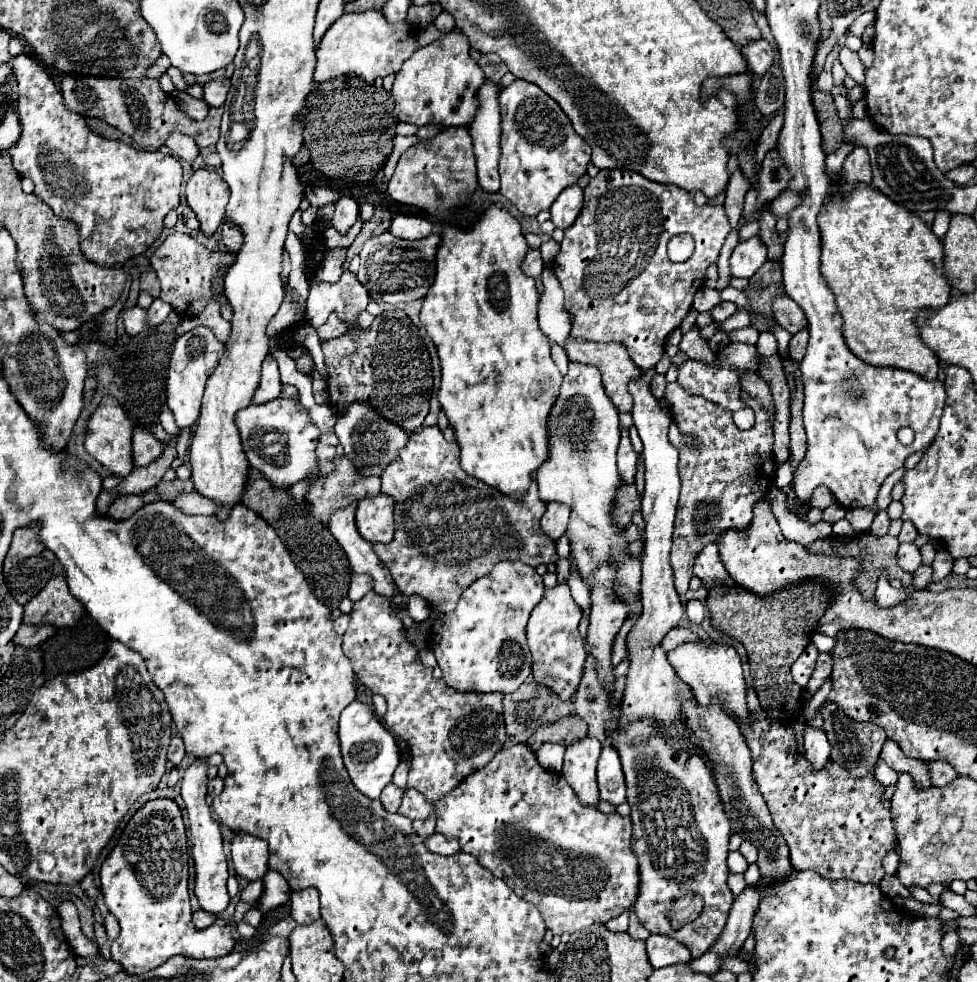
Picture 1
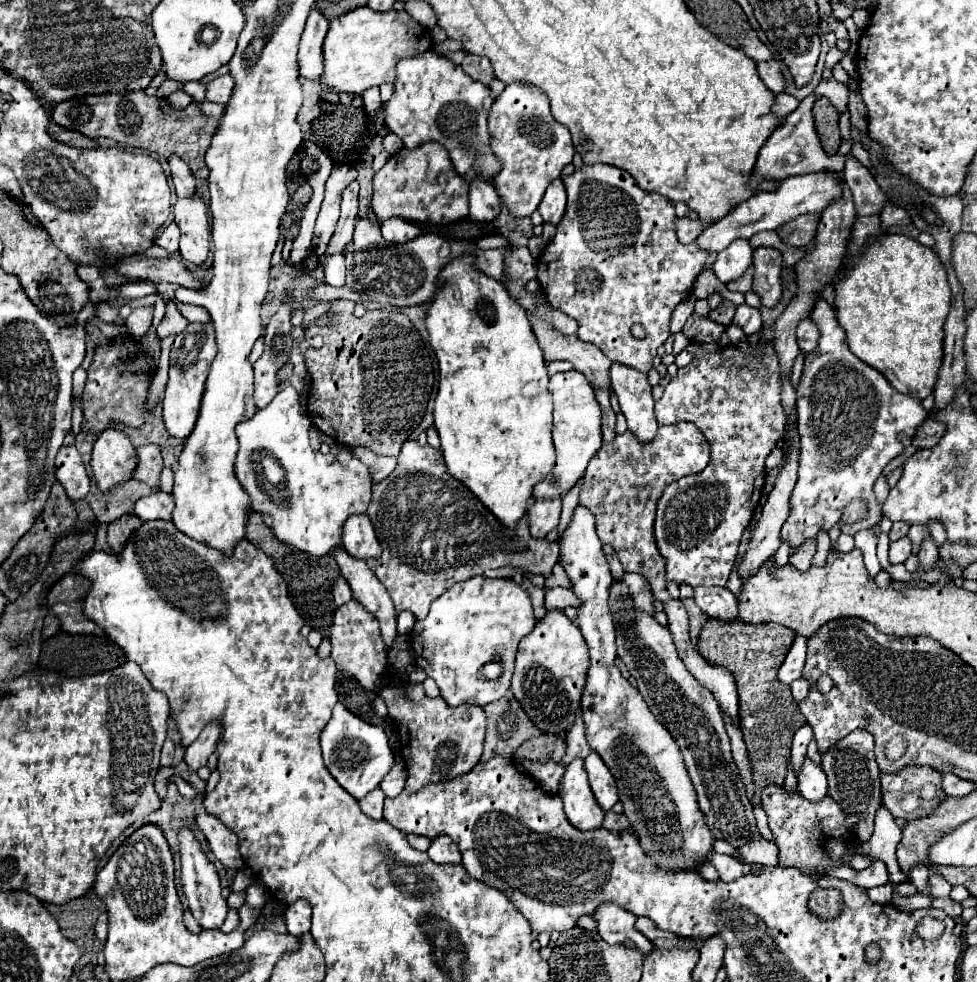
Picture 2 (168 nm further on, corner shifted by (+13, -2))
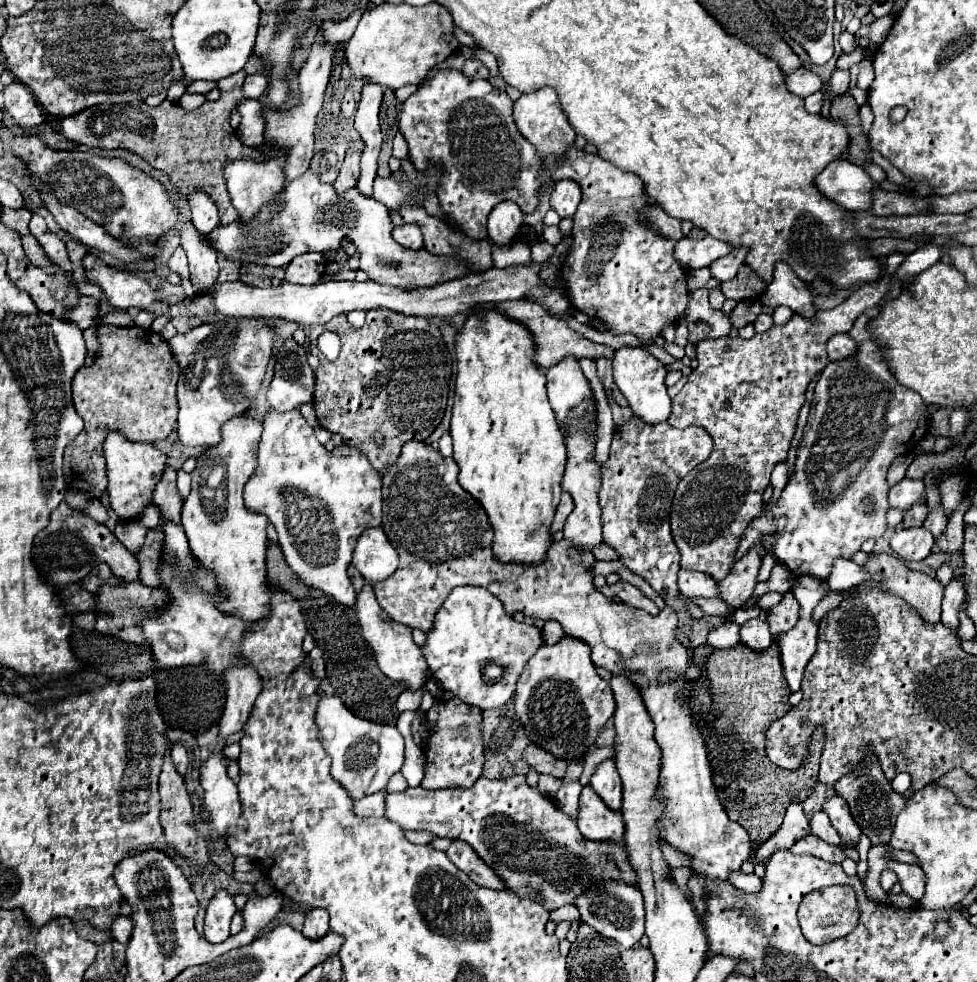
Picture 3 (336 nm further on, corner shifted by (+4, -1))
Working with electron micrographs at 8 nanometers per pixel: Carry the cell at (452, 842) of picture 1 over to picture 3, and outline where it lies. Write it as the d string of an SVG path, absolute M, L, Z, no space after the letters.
M454 841L450 845L450 849L446 851L446 855L474 883L478 883L482 887L488 887L488 889L508 889L506 883L502 883L502 879L498 879L498 875L494 875L494 871L490 867L486 867L486 863L482 863L482 859L478 859L478 855L474 853L474 849L468 843Z

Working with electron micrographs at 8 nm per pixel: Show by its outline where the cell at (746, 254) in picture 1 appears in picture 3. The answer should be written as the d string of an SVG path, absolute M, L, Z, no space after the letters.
M740 247L740 249L732 249L728 255L724 255L724 257L718 259L718 261L714 261L714 263L708 267L710 273L712 273L712 277L714 277L716 281L720 281L720 283L734 279L736 273L738 273L738 267L744 263L746 253L748 253L748 249L746 249L746 247Z

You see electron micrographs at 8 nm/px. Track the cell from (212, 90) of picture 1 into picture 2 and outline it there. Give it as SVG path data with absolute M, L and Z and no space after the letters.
M229 74L219 76L219 78L215 78L215 80L211 80L211 82L207 84L207 94L205 94L205 98L207 98L209 102L225 104L225 102L229 100L229 96L231 96L231 88L233 88L233 78L231 78Z

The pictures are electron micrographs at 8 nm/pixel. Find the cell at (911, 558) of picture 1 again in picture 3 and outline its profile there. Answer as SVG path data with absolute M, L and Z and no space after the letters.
M924 527L900 529L890 539L890 547L904 561L922 561L930 555L930 549L934 547L934 537Z

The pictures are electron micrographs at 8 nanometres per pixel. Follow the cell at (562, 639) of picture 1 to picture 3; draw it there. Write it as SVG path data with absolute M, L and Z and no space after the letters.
M564 637L556 645L542 645L530 657L518 677L514 703L526 737L568 763L584 759L594 749L598 733L614 715L614 697L608 681L596 673L588 645L572 637Z

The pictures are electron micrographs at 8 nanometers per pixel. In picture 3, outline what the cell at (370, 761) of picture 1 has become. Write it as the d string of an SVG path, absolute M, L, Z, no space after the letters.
M320 691L316 725L318 739L326 753L332 757L330 775L346 789L346 793L352 795L352 799L362 799L386 789L390 777L398 773L404 763L404 739L396 725L382 725L360 719L346 709L340 697L326 697L324 691Z

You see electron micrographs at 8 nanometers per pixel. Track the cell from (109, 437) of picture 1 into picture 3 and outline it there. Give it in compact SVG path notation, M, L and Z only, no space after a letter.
M110 433L104 441L104 455L108 465L108 495L110 505L120 517L120 521L134 521L142 515L142 507L152 503L152 493L162 479L162 471L166 469L168 455L158 451L152 443L132 443L124 439L120 433Z

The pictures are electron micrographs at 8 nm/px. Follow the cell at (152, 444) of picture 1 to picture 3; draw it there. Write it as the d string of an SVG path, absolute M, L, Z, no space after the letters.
M166 467L160 483L154 489L154 501L152 501L158 511L162 511L162 523L180 523L180 513L182 513L182 495L176 487L176 473L172 467Z

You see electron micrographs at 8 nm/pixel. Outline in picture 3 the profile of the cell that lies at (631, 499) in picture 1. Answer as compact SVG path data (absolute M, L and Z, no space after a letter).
M632 417L628 423L616 427L614 439L610 445L610 457L602 465L602 487L600 487L600 507L602 507L602 537L604 543L610 545L624 567L632 573L640 575L650 587L664 599L678 597L678 569L680 569L680 553L670 535L670 505L674 491L680 479L692 471L696 465L706 461L712 453L712 439L702 427L686 427L674 429L668 427L666 421L658 425L648 425L638 417Z

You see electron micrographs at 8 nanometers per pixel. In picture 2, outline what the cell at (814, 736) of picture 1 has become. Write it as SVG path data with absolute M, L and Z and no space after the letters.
M805 756L803 766L797 776L797 790L807 800L821 800L827 796L827 776L819 764L815 764L809 756Z

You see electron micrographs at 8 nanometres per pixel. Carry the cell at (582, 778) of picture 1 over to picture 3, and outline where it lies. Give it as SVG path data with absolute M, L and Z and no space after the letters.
M584 787L580 795L578 829L590 841L624 841L622 813L610 811L590 787Z

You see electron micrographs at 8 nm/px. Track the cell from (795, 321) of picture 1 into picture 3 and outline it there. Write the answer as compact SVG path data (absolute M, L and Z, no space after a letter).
M846 333L844 335L832 335L826 349L828 349L828 359L838 361L838 359L848 359L850 355L854 355L854 351L858 351L858 343Z

